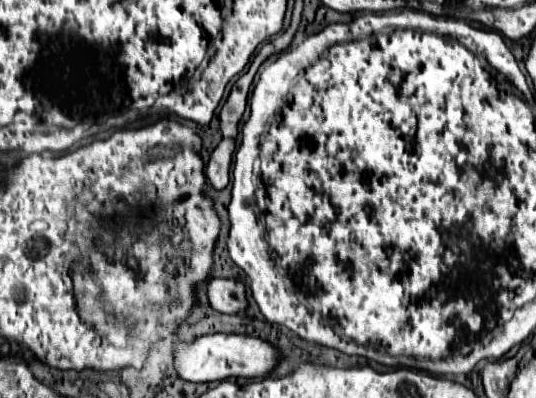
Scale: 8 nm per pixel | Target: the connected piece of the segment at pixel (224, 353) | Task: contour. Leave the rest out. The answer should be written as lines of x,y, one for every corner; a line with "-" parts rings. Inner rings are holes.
208,334
208,336
200,336
194,342
184,342
184,340
176,340
174,342
174,368
176,374
182,380
188,382
220,382
226,380
230,376
238,378
256,378
256,376
264,376
268,374
276,360
278,360
278,350
260,340
260,338
252,338
252,336
238,336
238,334

